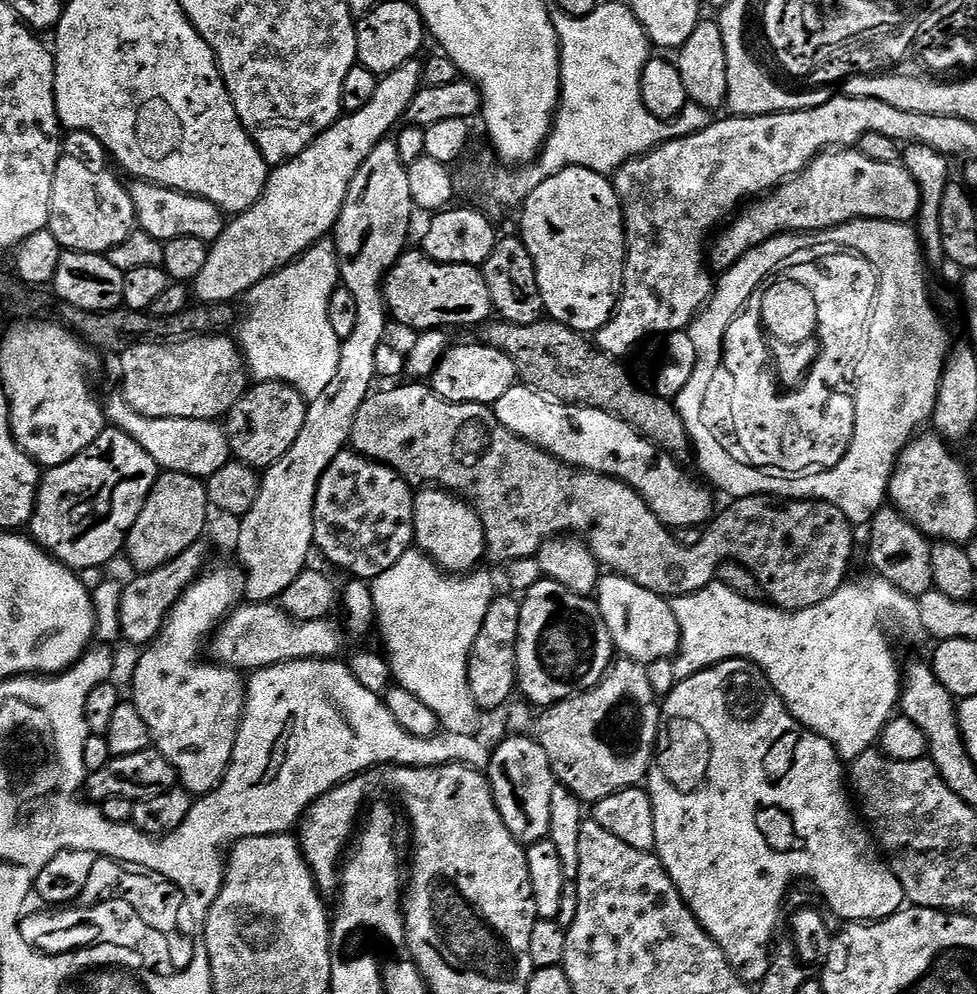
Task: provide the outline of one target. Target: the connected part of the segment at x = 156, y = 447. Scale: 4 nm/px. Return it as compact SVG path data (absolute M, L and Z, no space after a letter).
M116 394L106 400L106 420L111 427L122 430L154 458L161 470L190 474L207 478L218 474L233 459L232 447L228 444L228 433L212 420L195 420L192 416L177 414L174 418L146 418L146 414L138 414L130 402L122 394Z

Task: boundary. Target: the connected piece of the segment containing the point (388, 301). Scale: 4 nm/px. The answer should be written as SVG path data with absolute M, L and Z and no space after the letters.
M405 250L396 259L388 275L384 277L382 291L384 294L384 306L388 309L388 315L396 320L402 327L416 328L417 333L429 330L453 330L459 324L476 324L480 326L493 315L490 290L486 286L486 278L483 271L475 264L443 264L434 262L423 250Z

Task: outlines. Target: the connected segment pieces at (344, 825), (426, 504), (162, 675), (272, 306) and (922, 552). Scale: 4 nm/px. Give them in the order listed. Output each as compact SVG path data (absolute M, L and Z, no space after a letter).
M364 778L345 780L337 788L332 788L326 794L322 794L322 798L315 800L308 807L308 811L304 813L298 825L300 848L304 852L308 869L311 870L312 877L316 879L316 886L321 893L328 894L331 888L333 891L337 887L338 869L341 867L346 856L346 849L357 831L358 821L361 819L362 809L365 807L364 791L367 788L368 784Z
M420 490L415 493L412 509L414 510L414 530L416 531L415 547L424 555L429 556L439 568L448 574L467 574L481 567L480 559L483 561L486 556L484 527L478 514L467 500L447 490Z
M235 567L233 568L234 569L220 568L217 572L212 573L209 571L207 574L197 578L195 582L185 590L180 601L173 606L172 612L168 615L167 620L164 621L164 626L160 629L159 636L141 651L144 653L141 654L140 661L137 662L136 669L132 672L132 696L130 696L130 703L136 707L138 714L142 714L146 726L150 726L152 743L156 751L163 754L166 758L166 762L170 762L170 766L174 766L177 781L179 781L187 792L191 792L193 797L196 798L207 796L208 793L213 792L228 773L228 765L232 763L232 755L234 754L234 746L236 745L236 735L240 729L240 720L244 716L244 702L246 699L245 677L240 677L243 675L241 675L237 669L226 668L216 662L211 662L212 664L203 664L203 662L200 661L200 643L203 642L204 636L205 640L211 637L216 629L220 627L224 617L227 616L233 608L237 607L238 599L236 600L236 592L238 596L242 588L242 576Z
M321 242L248 291L248 313L243 313L239 325L238 344L249 373L257 381L279 380L299 390L309 402L330 386L330 378L338 371L342 341L330 327L328 307L339 284L335 243Z
M885 506L874 514L868 536L868 556L872 559L871 571L881 576L907 596L918 598L933 591L930 554L932 544L908 519L891 506Z

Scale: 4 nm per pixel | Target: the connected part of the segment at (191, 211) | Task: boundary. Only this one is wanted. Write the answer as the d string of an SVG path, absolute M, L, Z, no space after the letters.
M133 179L131 183L127 185L127 189L134 202L139 231L150 234L161 242L187 236L211 242L224 233L226 216L218 206L214 206L214 202L185 192L175 192L172 188L164 188L160 184L151 184L149 180Z

